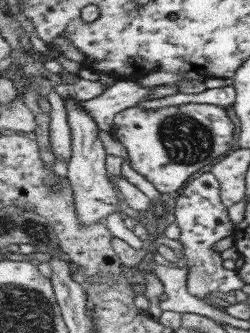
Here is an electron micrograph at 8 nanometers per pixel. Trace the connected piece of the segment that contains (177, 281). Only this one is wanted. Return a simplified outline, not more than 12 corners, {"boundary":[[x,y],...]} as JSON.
{"boundary":[[147,264],[163,285],[164,309],[203,314],[207,304],[186,292],[187,269]]}

